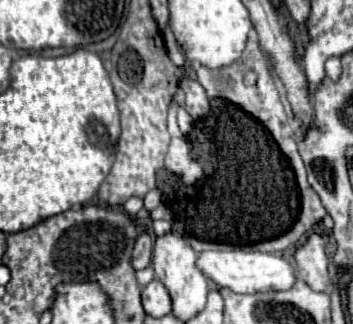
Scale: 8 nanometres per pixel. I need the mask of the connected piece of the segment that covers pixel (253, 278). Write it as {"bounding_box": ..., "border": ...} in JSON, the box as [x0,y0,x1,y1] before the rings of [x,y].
{"bounding_box":[197,247,295,293],"border":[[[227,247],[221,251],[205,251],[197,259],[197,267],[215,281],[217,287],[227,287],[235,293],[265,293],[265,291],[287,291],[295,285],[293,265],[277,253],[245,251],[237,247]]]}

